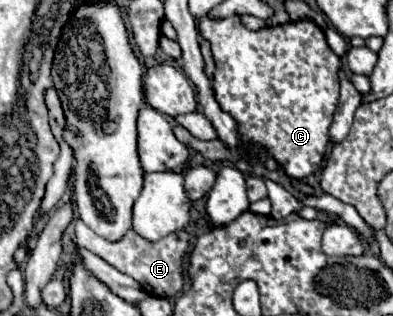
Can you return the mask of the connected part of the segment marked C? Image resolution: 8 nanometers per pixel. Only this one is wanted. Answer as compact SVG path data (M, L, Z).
M202 17L200 33L212 45L212 55L216 61L212 85L218 103L238 121L242 139L264 145L294 179L304 179L316 173L324 163L324 153L330 143L328 129L338 105L338 71L342 69L342 59L330 49L326 35L316 25L316 21L304 17L300 21L288 21L284 25L250 31L240 23L238 17L226 17L222 21Z

